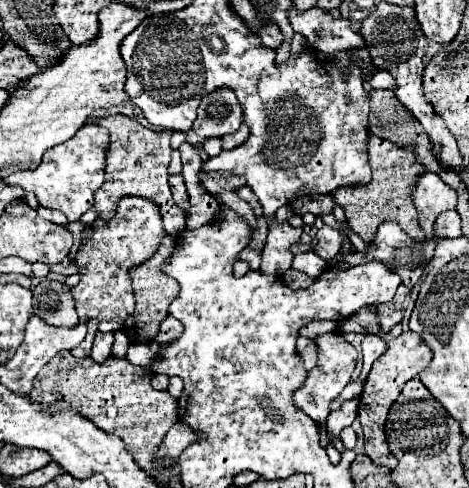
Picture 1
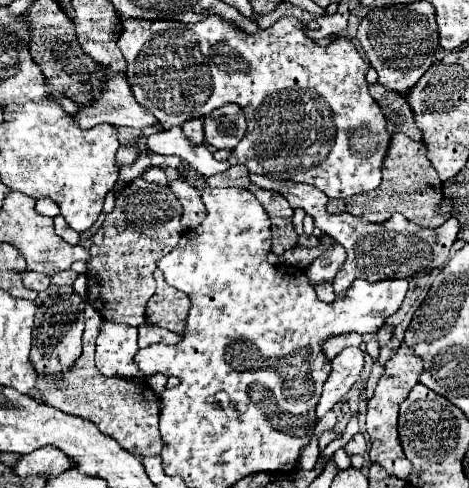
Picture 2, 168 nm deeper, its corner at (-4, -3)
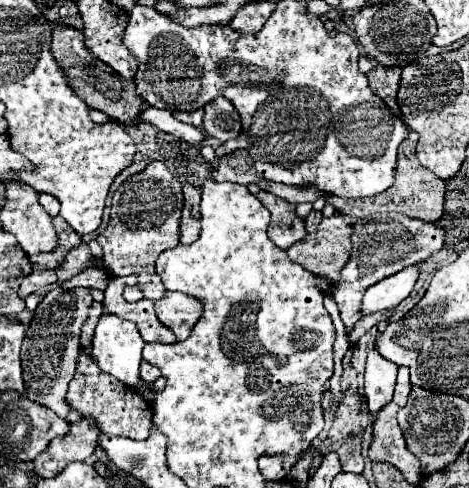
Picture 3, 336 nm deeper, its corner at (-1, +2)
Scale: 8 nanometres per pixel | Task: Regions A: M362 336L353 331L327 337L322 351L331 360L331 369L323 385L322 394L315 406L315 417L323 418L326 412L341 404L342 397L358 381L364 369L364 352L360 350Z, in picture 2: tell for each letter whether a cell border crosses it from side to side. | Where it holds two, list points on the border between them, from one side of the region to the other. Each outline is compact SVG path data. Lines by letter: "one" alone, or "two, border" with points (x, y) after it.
A: two, border (358, 348), (356, 346), (347, 346), (340, 350), (331, 360)

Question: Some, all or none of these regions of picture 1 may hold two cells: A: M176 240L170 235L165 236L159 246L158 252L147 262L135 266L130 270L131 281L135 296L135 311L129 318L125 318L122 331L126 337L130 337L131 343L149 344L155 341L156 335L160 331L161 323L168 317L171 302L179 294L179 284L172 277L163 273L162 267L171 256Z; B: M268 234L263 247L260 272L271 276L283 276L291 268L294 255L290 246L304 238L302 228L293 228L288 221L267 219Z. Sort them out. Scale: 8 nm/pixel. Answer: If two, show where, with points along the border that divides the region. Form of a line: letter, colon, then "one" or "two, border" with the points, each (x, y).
A: one
B: one

